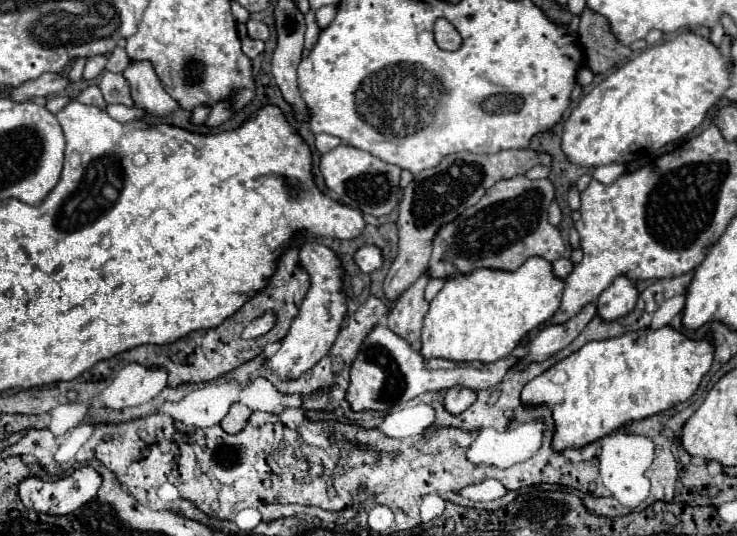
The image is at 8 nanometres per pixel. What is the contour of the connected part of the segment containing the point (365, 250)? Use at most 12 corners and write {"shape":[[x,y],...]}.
{"shape":[[364,245],[354,261],[364,273],[382,267],[384,255],[376,245]]}

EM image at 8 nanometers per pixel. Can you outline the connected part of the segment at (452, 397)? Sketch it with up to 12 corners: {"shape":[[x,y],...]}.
{"shape":[[452,387],[444,397],[444,407],[458,415],[476,399],[476,391]]}

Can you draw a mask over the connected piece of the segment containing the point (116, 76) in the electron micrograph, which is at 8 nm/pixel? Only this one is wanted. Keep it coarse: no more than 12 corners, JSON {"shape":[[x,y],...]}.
{"shape":[[104,71],[100,89],[106,103],[132,107],[122,73]]}

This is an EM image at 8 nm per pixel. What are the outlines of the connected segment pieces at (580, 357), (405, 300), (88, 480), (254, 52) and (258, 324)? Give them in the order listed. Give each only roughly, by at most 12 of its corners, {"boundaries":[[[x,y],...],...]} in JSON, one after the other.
{"boundaries":[[[664,325],[590,341],[526,383],[552,447],[694,395],[706,339]],[[430,275],[408,287],[386,325],[410,343],[422,335],[430,303],[424,289]],[[84,465],[58,481],[28,475],[18,495],[28,509],[68,515],[88,503],[102,475]],[[246,37],[242,41],[242,53],[250,59],[264,51],[260,39]],[[266,313],[254,319],[242,339],[254,339],[274,327],[276,317]]]}

